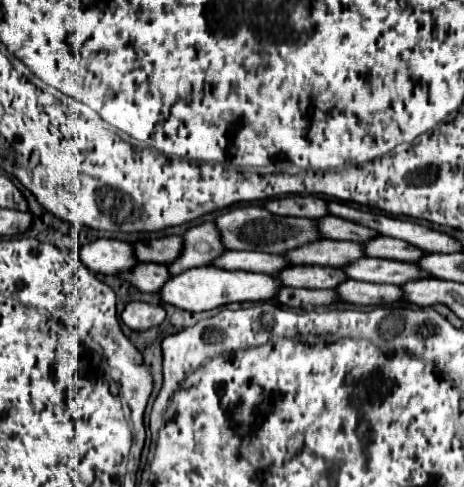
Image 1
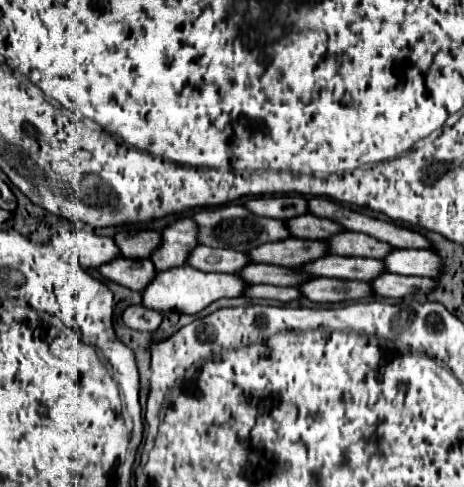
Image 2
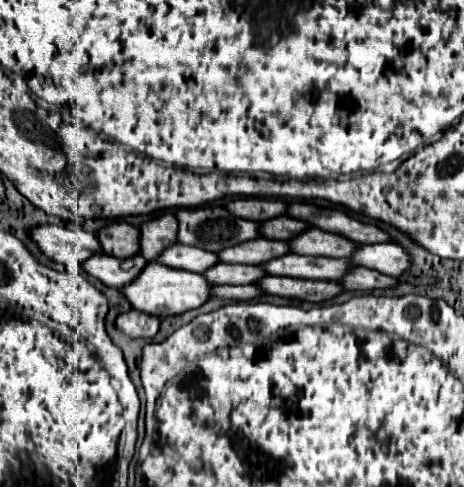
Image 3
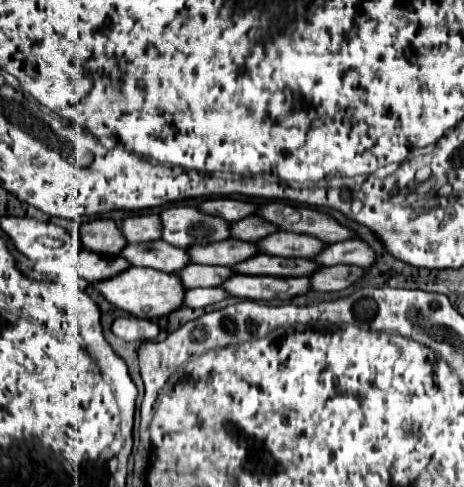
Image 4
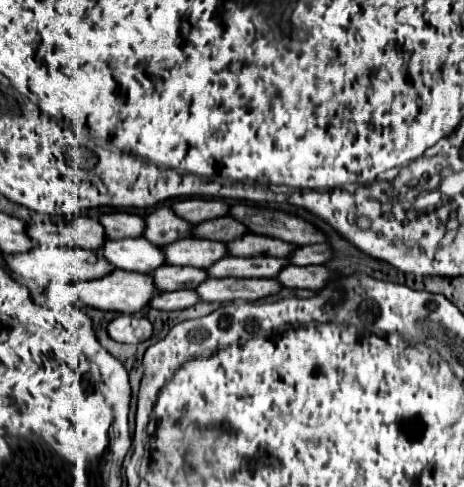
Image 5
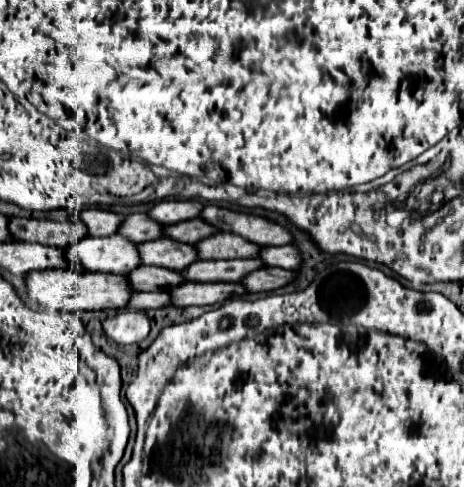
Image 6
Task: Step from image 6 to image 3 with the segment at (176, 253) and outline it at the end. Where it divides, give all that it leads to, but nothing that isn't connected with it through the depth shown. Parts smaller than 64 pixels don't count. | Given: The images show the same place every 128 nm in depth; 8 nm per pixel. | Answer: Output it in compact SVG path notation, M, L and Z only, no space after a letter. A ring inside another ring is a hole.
M256 238L244 244L238 244L236 248L226 248L220 252L220 260L228 264L266 264L274 258L290 254L290 244L282 240L270 240L270 238Z

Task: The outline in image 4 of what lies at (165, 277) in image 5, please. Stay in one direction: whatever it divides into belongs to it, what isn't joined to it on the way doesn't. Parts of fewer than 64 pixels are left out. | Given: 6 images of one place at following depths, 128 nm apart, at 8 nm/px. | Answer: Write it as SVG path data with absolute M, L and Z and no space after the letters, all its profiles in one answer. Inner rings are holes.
M190 264L188 268L182 268L182 272L178 272L178 276L182 278L182 284L186 288L222 286L232 274L234 274L232 268L224 268L224 266L202 266L202 264Z

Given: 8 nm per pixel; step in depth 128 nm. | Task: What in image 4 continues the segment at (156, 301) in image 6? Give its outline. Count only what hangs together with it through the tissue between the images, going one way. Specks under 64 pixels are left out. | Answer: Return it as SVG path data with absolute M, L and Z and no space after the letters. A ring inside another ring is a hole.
M216 286L216 288L194 288L194 290L188 290L186 292L186 298L184 298L184 306L190 306L190 308L204 308L208 304L214 304L214 302L220 302L224 298L228 298L230 294Z

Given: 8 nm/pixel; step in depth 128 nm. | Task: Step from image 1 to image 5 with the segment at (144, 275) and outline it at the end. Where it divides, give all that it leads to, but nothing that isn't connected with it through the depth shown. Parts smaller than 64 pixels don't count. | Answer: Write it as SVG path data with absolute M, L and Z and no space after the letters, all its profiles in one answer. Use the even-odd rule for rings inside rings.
M34 248L28 254L16 254L6 256L6 262L12 272L16 272L22 278L30 280L42 280L42 282L82 282L82 280L94 280L110 274L114 266L98 256L94 250L82 250L82 248Z

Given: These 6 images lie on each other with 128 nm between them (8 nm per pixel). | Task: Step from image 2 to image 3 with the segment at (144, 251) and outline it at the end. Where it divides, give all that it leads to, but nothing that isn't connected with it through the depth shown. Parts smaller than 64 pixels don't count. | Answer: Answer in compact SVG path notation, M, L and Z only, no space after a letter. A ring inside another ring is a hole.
M114 222L98 232L98 240L106 254L130 258L140 252L140 228L128 222Z

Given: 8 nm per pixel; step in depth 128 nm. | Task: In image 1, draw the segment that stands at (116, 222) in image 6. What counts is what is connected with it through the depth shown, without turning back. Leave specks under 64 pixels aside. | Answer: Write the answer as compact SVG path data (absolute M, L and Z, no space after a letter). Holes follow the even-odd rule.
M202 222L184 234L184 252L180 260L168 266L170 274L176 276L190 268L208 266L224 252L226 252L226 246L222 242L218 226L214 222Z

